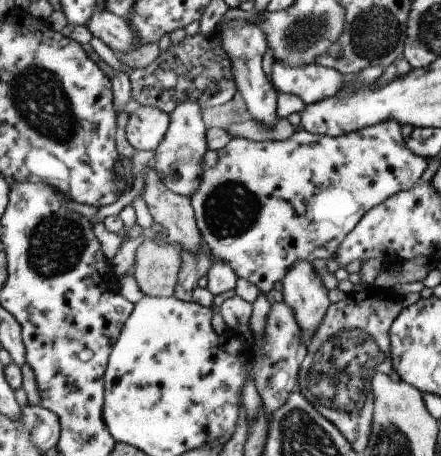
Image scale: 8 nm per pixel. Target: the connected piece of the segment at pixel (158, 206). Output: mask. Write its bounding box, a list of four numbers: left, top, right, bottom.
[143,163,205,254]

